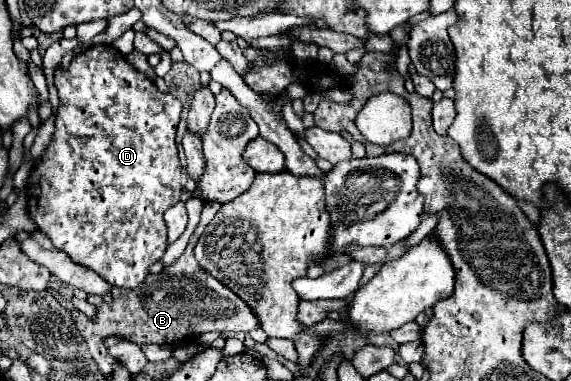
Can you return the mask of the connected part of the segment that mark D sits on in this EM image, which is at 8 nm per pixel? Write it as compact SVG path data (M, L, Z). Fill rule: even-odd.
M106 44L92 46L90 50L84 50L82 54L74 56L66 70L54 72L54 82L56 82L56 88L58 88L58 94L60 94L60 108L58 108L58 116L56 116L56 132L52 136L50 146L44 150L42 160L30 172L28 186L26 186L28 214L36 222L36 226L52 240L52 244L58 250L66 252L76 264L82 264L82 266L94 270L112 286L136 288L138 284L144 282L144 278L148 276L148 268L154 262L160 260L160 256L164 254L164 250L168 246L164 212L180 200L180 192L182 192L182 168L180 168L178 150L176 150L176 144L174 144L176 126L178 126L178 120L180 120L180 114L182 114L182 102L178 98L174 98L172 94L162 94L146 74L132 68L120 52L116 52L114 48L110 48Z

